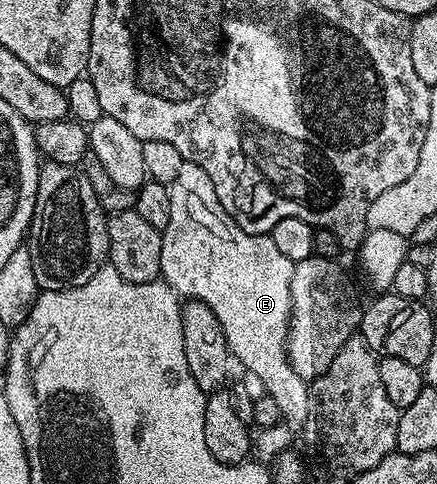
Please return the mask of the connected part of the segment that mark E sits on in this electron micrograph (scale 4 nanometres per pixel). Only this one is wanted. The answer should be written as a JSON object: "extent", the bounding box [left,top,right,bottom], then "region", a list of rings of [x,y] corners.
{"extent":[160,162,309,429],"region":[[[185,162],[183,169],[179,169],[179,174],[175,176],[175,181],[171,181],[167,186],[171,193],[171,221],[167,221],[167,229],[161,232],[160,278],[164,279],[177,292],[178,296],[184,297],[186,300],[199,299],[210,307],[212,313],[215,313],[215,317],[219,319],[219,324],[223,327],[223,334],[226,337],[226,345],[230,356],[234,360],[238,359],[245,371],[255,373],[263,381],[266,395],[275,397],[275,401],[279,405],[279,413],[284,422],[294,429],[304,428],[307,421],[307,409],[309,408],[309,383],[299,377],[298,373],[295,373],[291,367],[291,361],[288,360],[288,331],[292,301],[291,277],[293,276],[294,263],[287,257],[283,257],[283,253],[279,253],[279,248],[275,246],[275,241],[271,241],[268,235],[247,233],[231,218],[227,213],[227,209],[223,209],[219,196],[215,193],[215,185],[211,185],[211,177],[207,177],[207,173],[203,173],[203,169],[199,169],[199,165]]]}

